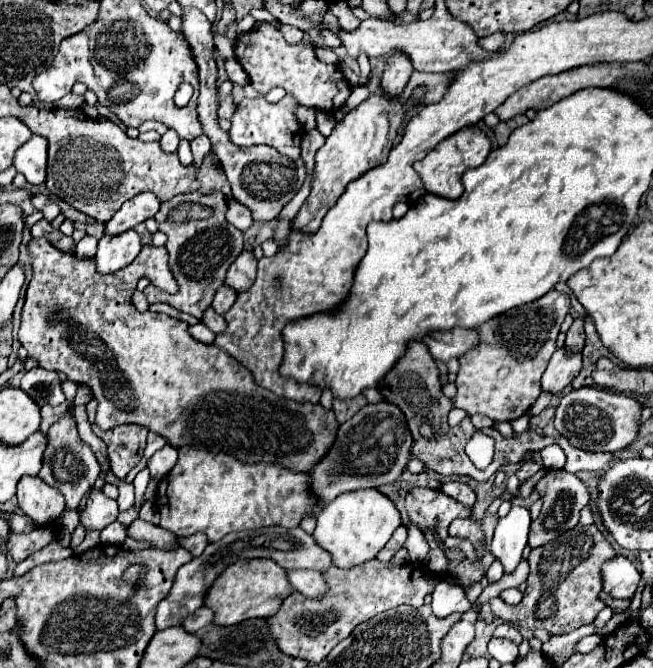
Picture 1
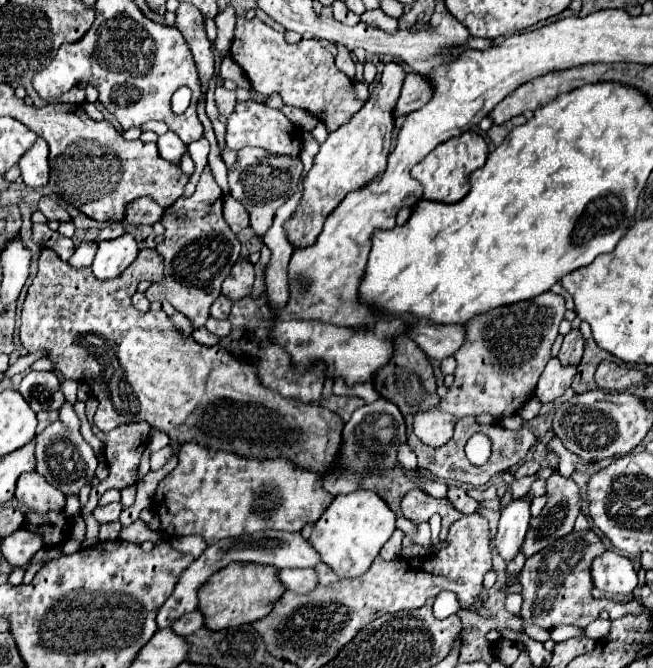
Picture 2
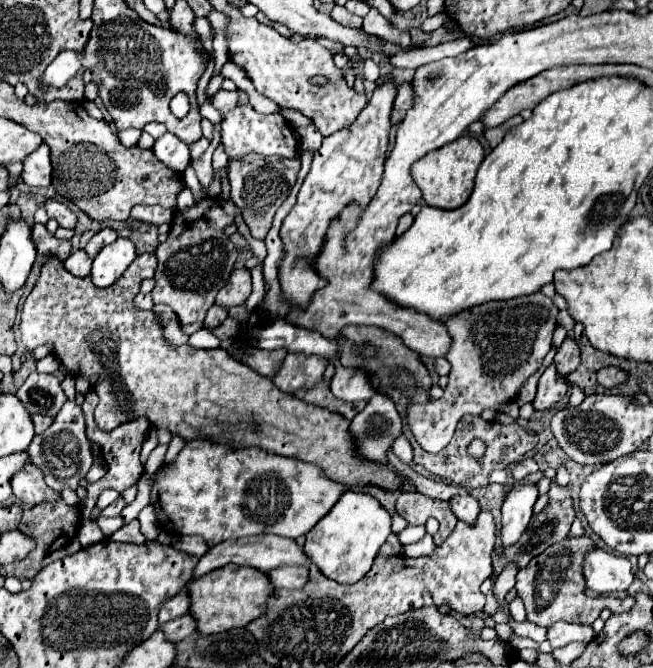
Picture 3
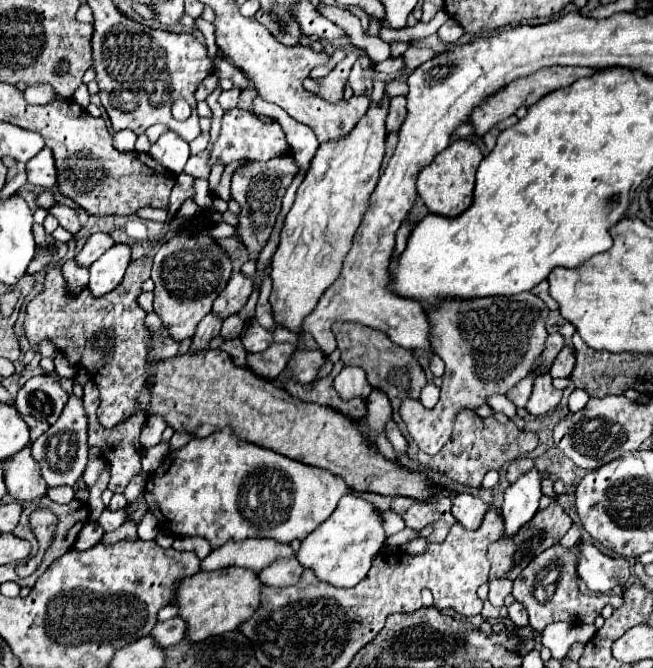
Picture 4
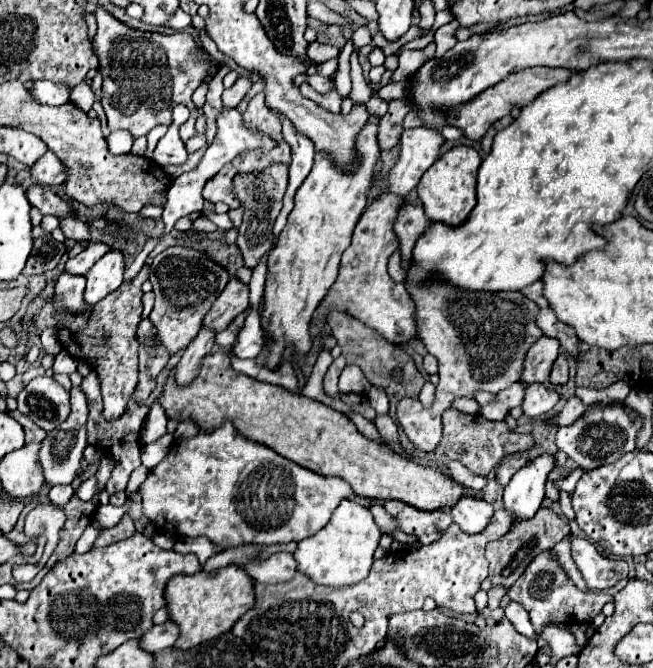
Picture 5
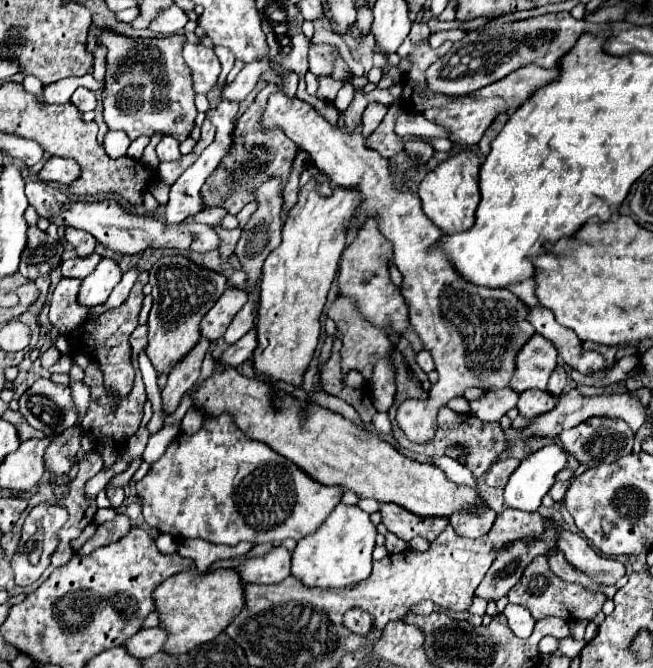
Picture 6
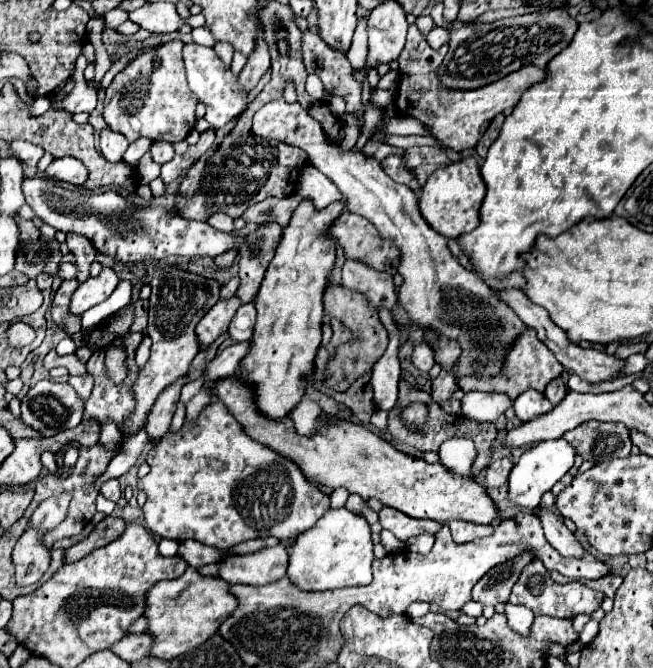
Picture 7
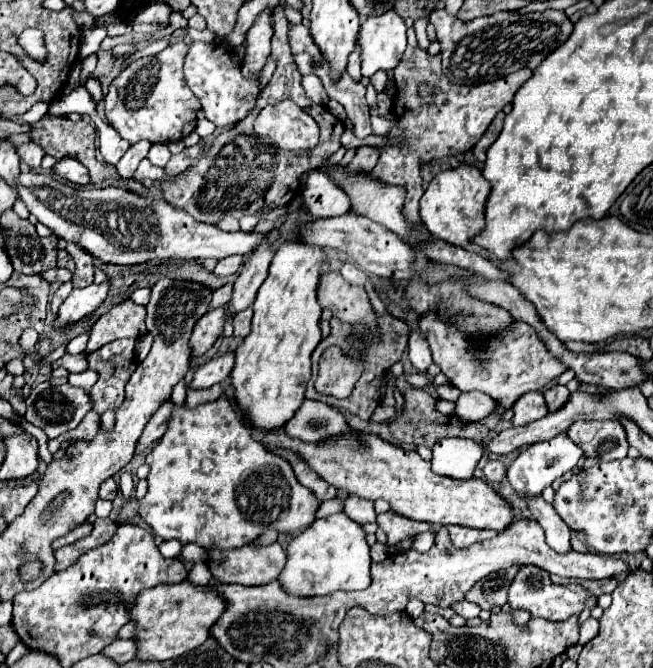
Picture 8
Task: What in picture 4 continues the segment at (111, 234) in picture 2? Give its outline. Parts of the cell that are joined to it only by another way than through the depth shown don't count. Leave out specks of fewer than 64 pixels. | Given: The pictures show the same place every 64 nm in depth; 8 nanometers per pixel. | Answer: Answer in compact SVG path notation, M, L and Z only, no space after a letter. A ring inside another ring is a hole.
M102 232L92 234L92 236L88 238L88 242L84 244L84 248L76 254L76 260L78 260L78 264L82 264L82 266L92 266L92 262L98 260L110 246L114 246L112 236L102 234Z

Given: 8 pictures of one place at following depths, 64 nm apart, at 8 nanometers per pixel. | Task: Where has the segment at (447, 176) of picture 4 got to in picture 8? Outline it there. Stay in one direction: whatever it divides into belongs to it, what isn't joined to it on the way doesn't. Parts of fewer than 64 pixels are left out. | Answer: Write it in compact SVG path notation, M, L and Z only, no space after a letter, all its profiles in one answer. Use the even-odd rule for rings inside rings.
M462 164L458 168L440 172L424 192L420 200L420 216L428 232L452 246L460 246L470 252L478 252L476 244L470 240L478 236L484 230L484 210L486 200L490 196L490 182L482 176L482 172L476 166Z

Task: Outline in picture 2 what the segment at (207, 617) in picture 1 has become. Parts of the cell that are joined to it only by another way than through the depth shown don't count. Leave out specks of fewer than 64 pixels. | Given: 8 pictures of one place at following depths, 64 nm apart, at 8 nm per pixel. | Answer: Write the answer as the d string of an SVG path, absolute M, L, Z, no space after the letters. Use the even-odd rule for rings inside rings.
M194 610L194 612L184 614L182 618L178 618L178 622L174 622L172 630L174 630L178 636L186 638L186 636L194 634L196 630L200 630L200 628L202 628L202 622L204 622L204 620L202 620L202 614L200 614L198 610Z

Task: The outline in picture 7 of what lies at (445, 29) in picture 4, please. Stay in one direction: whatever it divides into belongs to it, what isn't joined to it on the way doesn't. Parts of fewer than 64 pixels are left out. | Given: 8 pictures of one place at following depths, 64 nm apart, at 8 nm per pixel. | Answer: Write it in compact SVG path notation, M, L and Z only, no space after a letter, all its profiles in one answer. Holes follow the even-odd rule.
M414 24L408 28L408 42L398 58L400 84L396 94L396 112L410 118L418 118L422 126L430 130L440 148L460 152L474 148L482 138L482 134L486 132L492 118L504 112L506 108L514 108L522 92L530 84L540 82L546 76L546 72L536 66L522 66L522 70L508 74L506 78L500 78L494 84L486 84L476 90L450 90L448 86L442 86L436 76L438 64L446 56L448 48L448 44L444 44L440 50L432 50Z

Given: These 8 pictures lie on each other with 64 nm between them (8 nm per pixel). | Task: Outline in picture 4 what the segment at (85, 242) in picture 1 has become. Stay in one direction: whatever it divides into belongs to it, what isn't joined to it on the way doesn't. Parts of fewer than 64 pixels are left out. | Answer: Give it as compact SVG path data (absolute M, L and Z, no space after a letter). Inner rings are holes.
M68 260L62 266L62 276L66 280L66 288L70 294L78 294L78 290L84 290L88 286L88 268L78 266L74 260Z

